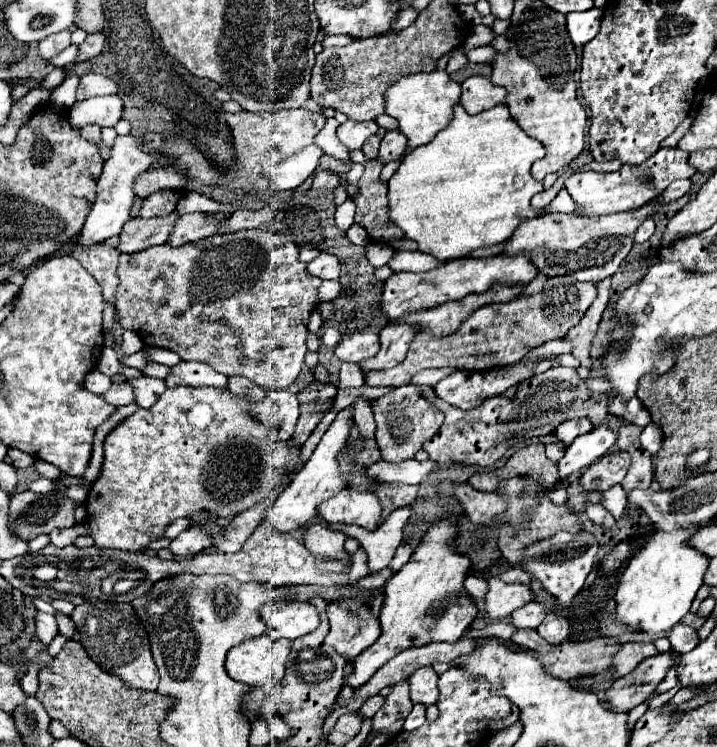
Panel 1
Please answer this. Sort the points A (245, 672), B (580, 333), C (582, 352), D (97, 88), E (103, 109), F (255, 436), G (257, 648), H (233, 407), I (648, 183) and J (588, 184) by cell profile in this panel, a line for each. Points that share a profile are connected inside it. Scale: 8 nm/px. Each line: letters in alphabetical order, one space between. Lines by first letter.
A G
B C
D
E
F H
I J

